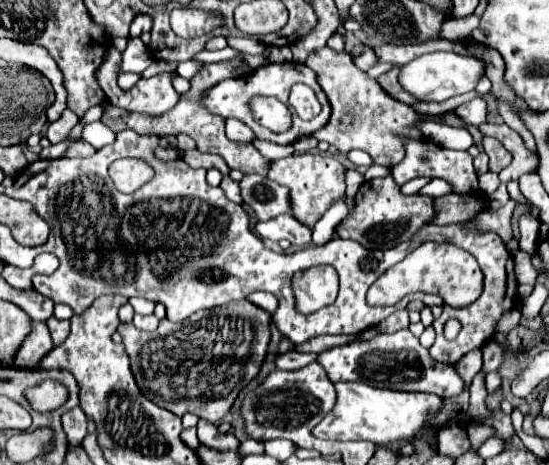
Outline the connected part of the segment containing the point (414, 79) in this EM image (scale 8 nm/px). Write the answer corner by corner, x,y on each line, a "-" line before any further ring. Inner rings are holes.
430,53
422,55
400,69
400,83
422,101
446,101
450,97
468,93
476,87
478,79
484,75
484,61
472,55
456,55
456,53

